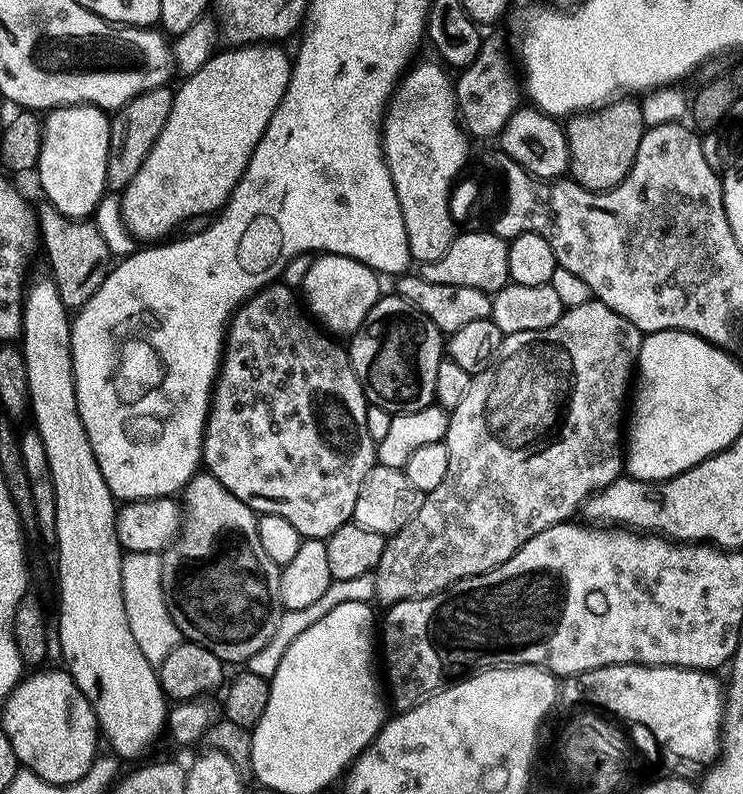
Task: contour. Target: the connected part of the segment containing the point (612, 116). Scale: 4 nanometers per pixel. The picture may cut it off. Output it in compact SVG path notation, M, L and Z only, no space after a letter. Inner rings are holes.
M617 98L603 108L571 117L564 128L568 139L568 172L571 179L591 192L608 192L616 188L634 166L645 131L642 110L632 98Z

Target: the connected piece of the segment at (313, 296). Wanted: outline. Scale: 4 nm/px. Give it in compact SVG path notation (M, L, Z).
M326 252L313 260L315 261L309 268L302 284L307 311L329 333L351 334L358 331L366 314L370 314L370 310L376 305L382 294L378 282L379 275L364 263L340 252Z

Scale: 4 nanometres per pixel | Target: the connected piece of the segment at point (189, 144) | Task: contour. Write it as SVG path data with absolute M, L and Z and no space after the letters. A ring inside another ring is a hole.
M276 42L266 44L246 44L243 48L229 47L228 52L217 51L211 56L202 67L196 72L189 72L183 77L184 80L180 84L180 89L175 89L172 97L172 105L170 106L170 118L166 118L166 126L162 126L162 134L158 134L158 138L154 142L154 146L150 150L150 154L146 154L146 162L142 162L142 166L138 170L138 174L134 174L134 178L123 189L120 199L121 218L124 224L131 232L132 236L140 242L160 242L165 239L164 236L171 228L179 229L184 220L192 220L196 216L204 216L207 212L215 213L223 208L224 203L228 201L228 196L234 190L234 186L242 178L242 174L246 170L246 166L250 162L250 158L254 154L254 150L258 146L258 142L262 138L262 134L266 130L266 126L270 122L270 118L274 114L274 110L282 102L286 86L292 77L292 60L283 52L281 45Z

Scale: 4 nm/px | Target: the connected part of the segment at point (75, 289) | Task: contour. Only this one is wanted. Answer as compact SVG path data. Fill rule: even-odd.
M44 202L38 208L38 240L44 243L48 264L52 267L50 278L56 284L65 308L79 310L102 286L110 271L110 253L95 223L71 220L61 214L54 205Z

